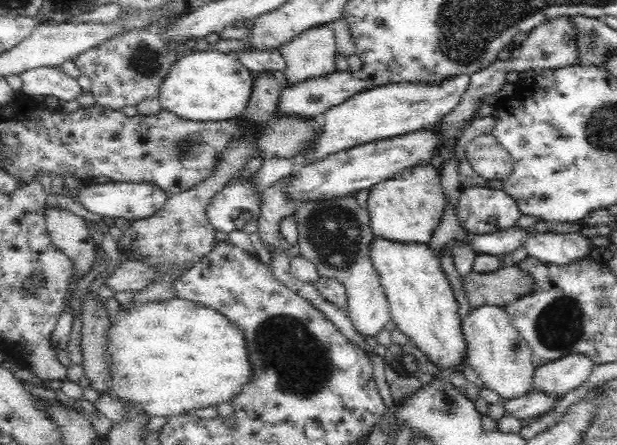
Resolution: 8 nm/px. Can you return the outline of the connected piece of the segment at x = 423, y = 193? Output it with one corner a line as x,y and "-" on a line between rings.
431,162
417,163
400,170
369,189
366,210
373,235
394,242
429,244
429,238
445,212
445,199
440,173

